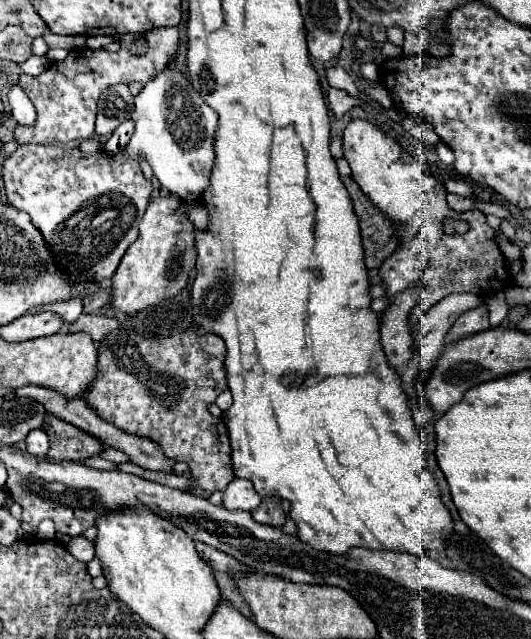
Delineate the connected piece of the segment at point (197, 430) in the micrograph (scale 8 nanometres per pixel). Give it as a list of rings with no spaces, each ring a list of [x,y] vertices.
[[[194,324],[180,334],[166,338],[142,336],[134,328],[120,326],[118,330],[106,334],[102,342],[96,342],[96,346],[98,346],[98,374],[92,380],[90,388],[86,390],[84,396],[86,404],[94,408],[102,420],[114,424],[116,428],[128,434],[156,440],[168,458],[188,462],[192,480],[206,492],[224,490],[226,484],[234,478],[230,462],[228,430],[224,428],[224,422],[214,418],[208,410],[210,404],[216,402],[218,394],[228,388],[224,370],[226,358],[224,340],[216,334],[198,334],[198,328]]]

